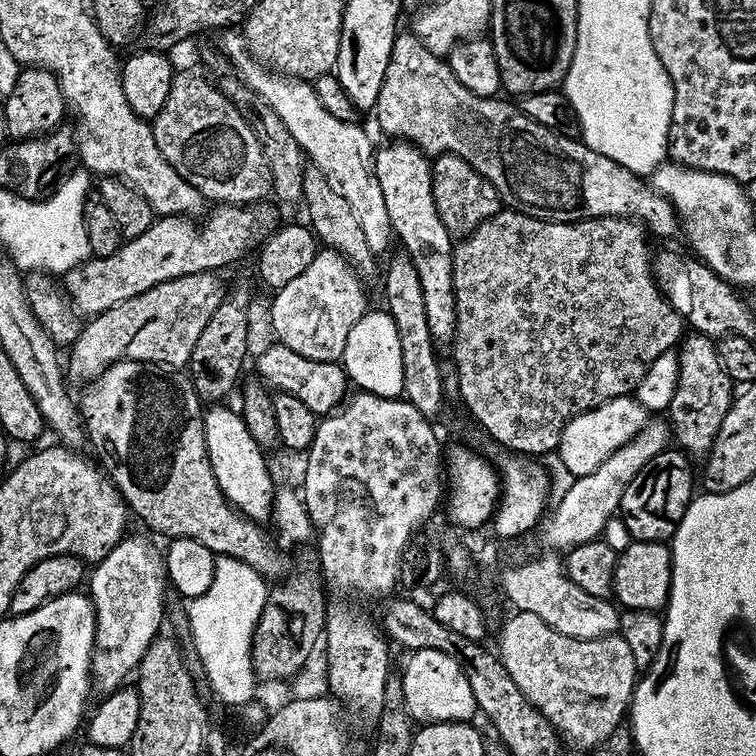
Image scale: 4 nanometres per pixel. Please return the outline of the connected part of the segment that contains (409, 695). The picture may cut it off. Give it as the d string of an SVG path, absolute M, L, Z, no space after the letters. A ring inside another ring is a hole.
M425 648L415 649L409 656L411 658L400 679L403 682L404 704L415 723L467 723L475 719L473 716L478 712L476 699L470 682L454 658L440 650Z

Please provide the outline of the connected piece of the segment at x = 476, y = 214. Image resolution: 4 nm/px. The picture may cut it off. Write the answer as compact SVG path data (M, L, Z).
M449 152L442 153L431 161L432 185L434 186L434 206L438 206L438 218L442 218L442 226L454 238L469 236L482 222L497 216L502 210L498 190L470 162L458 158Z

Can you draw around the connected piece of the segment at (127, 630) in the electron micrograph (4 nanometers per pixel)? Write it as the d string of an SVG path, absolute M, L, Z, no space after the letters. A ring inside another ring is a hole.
M130 536L118 541L106 558L95 561L93 568L96 569L93 572L91 569L86 580L92 608L96 612L96 646L90 676L95 687L97 684L101 693L107 694L116 691L127 681L124 679L128 675L131 677L139 669L140 659L161 631L160 623L165 623L165 561L160 552L152 549L150 541Z

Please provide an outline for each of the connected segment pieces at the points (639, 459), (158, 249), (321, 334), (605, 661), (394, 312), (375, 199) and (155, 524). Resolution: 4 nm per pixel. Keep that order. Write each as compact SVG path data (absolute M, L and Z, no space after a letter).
M656 418L645 424L639 436L635 436L626 446L614 450L614 454L610 454L610 458L606 458L597 470L582 477L575 477L566 496L555 505L554 514L546 526L544 538L552 547L549 549L564 552L581 545L582 542L595 540L603 533L608 521L619 513L622 494L626 486L630 486L634 474L638 474L642 466L646 466L659 452L669 447L670 428L661 420Z
M268 202L255 206L221 204L213 209L199 222L191 216L153 219L150 230L125 239L114 254L89 258L77 268L63 273L62 283L72 300L72 307L77 313L91 318L162 282L170 282L186 274L216 272L227 264L238 263L251 250L256 239L259 241L278 227L276 212Z
M321 247L314 262L310 262L310 266L306 266L306 270L298 274L298 278L293 278L292 281L286 282L286 286L275 289L273 296L276 297L272 300L272 328L276 331L275 339L311 360L339 361L346 350L346 337L349 336L350 330L354 330L354 322L358 322L358 318L362 318L370 308L367 298L364 297L363 283L365 284L365 281L341 252Z
M513 611L511 615L500 628L498 655L504 663L506 674L510 674L510 678L514 680L514 686L522 690L524 697L552 723L552 727L567 743L569 740L574 747L589 750L605 744L623 725L620 723L623 720L625 723L630 712L632 691L636 689L638 669L630 654L630 646L626 646L626 642L618 634L579 640L558 634L558 630L546 626L542 618L538 618L538 614Z
M407 254L399 255L389 262L384 272L384 294L388 302L386 310L394 318L394 326L398 326L398 343L402 346L403 399L412 403L425 417L436 418L441 415L446 399L442 360L436 357L438 345L426 322L426 306L422 299L422 282L418 282L418 270L414 270Z
M228 30L223 36L224 52L236 63L234 68L239 77L282 118L286 130L290 130L307 159L322 170L326 182L330 182L330 186L334 186L334 190L338 190L338 194L346 198L346 203L354 210L358 223L362 225L362 235L365 236L372 253L377 258L383 257L383 252L394 244L394 237L390 214L386 214L386 201L382 199L382 186L378 186L376 148L371 138L359 128L359 123L342 122L342 118L334 118L334 114L329 114L322 102L318 102L309 81L282 76L261 64L248 51L239 31Z
M120 360L117 364L108 365L108 369L83 392L84 397L79 397L78 407L87 439L90 444L92 440L93 446L104 455L103 471L116 485L135 519L137 516L146 527L161 532L167 538L181 536L197 540L217 557L236 558L268 582L280 582L288 576L287 554L276 548L275 542L260 529L263 527L257 521L243 516L222 494L206 454L205 409L187 375L169 374L140 360Z

